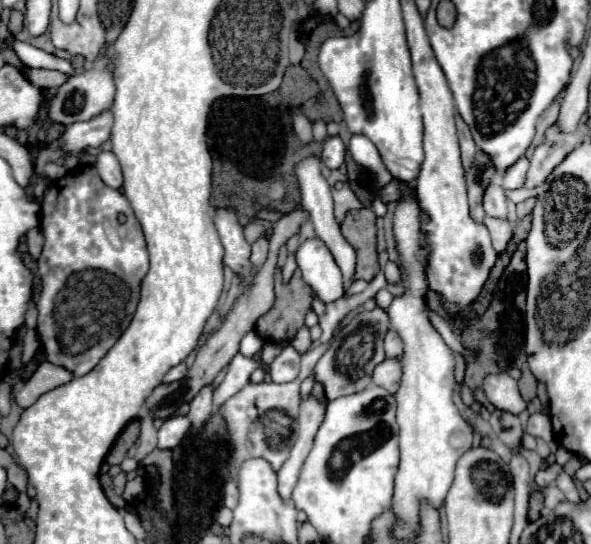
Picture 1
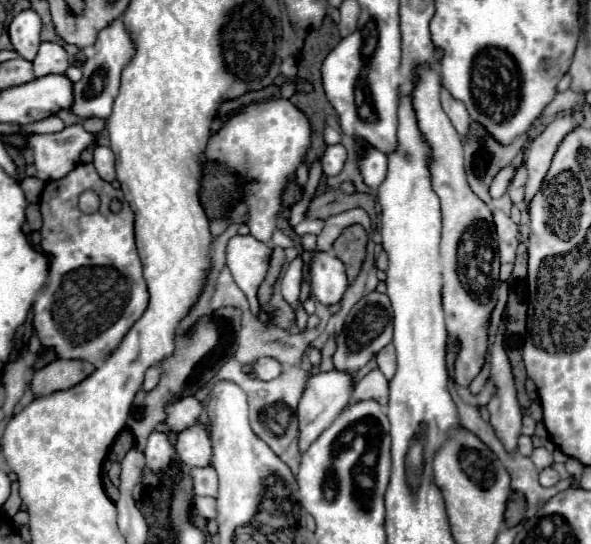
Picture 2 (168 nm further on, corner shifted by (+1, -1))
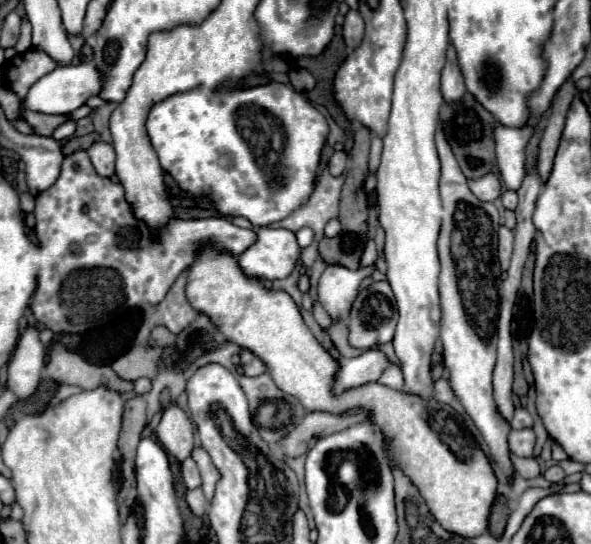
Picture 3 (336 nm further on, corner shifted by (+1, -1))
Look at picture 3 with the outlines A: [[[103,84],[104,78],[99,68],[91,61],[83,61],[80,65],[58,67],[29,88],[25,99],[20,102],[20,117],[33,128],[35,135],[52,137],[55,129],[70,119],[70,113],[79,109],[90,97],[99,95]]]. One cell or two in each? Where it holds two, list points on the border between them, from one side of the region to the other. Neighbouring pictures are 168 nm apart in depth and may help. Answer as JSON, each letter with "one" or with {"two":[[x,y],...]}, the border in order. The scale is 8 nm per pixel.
{"A":{"two":[[21,107],[46,113],[69,114]]}}

